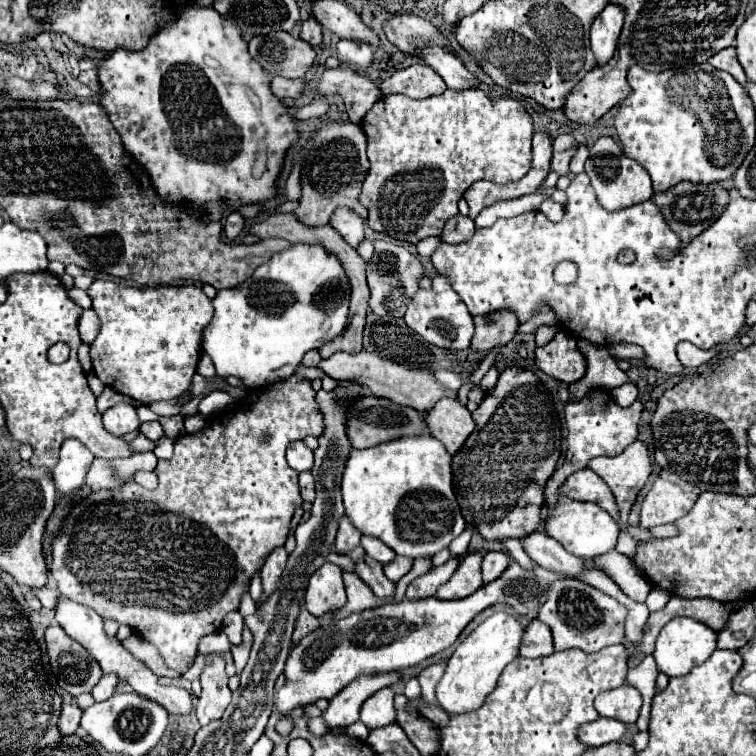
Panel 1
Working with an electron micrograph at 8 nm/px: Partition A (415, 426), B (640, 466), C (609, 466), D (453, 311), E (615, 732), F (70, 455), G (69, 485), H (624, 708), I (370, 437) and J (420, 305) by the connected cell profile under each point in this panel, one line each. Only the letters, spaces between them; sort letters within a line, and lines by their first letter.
A I
B C
D J
E
F G
H

